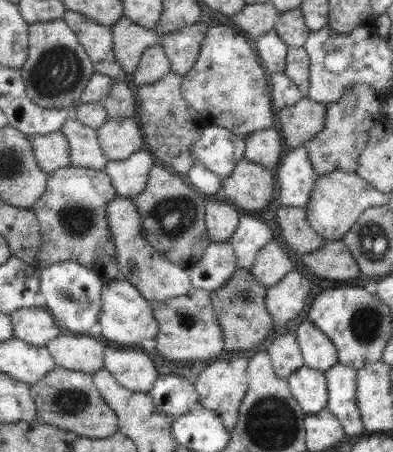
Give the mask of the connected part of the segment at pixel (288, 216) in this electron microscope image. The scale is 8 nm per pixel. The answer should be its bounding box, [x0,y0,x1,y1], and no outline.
[277,204,325,254]

